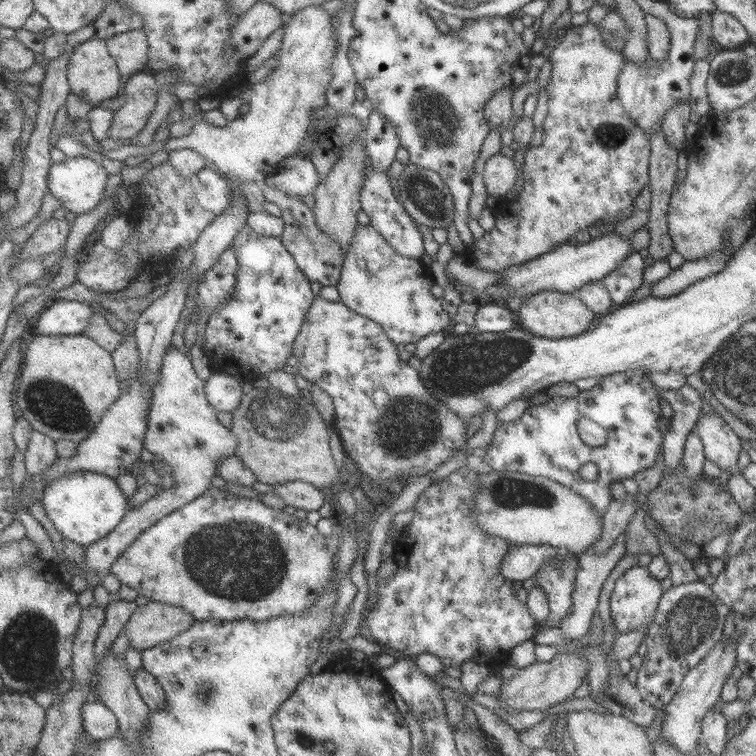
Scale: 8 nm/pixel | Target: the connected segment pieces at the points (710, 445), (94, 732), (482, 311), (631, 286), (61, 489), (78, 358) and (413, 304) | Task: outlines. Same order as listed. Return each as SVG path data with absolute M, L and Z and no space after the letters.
M717 413L700 415L693 430L702 442L707 460L719 466L721 472L728 469L730 475L739 473L741 439Z
M87 701L82 711L84 729L93 738L102 741L120 734L116 714L103 701Z
M503 303L478 304L471 330L477 332L506 332L516 328L515 316Z
M633 251L621 265L607 273L602 286L607 290L614 307L627 305L631 302L633 293L641 286L641 277L645 270L646 261L637 251Z
M79 471L52 480L44 488L41 502L46 516L64 538L89 548L122 523L128 511L127 497L115 477L93 471Z
M39 335L29 344L17 384L19 416L56 441L83 442L123 393L111 352L79 335Z
M359 224L335 288L339 302L346 308L378 324L392 344L407 345L417 343L427 334L443 332L450 324L441 302L429 292L433 283L434 279L421 259L400 255L370 224Z

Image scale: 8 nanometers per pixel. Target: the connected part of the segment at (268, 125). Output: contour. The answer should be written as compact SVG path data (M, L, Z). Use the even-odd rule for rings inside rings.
M320 5L310 6L292 15L286 23L283 43L275 54L275 70L263 82L251 85L251 89L240 91L240 98L250 106L247 113L238 115L224 127L201 119L195 122L188 135L181 137L170 138L166 137L165 133L158 132L153 138L153 144L145 145L145 152L155 154L159 150L165 150L170 153L175 149L192 148L212 162L222 176L228 176L230 182L265 182L266 174L271 170L269 166L276 166L288 156L300 154L300 148L305 144L311 130L315 129L311 114L327 104L327 85L331 80L329 63L338 50L331 19L331 14L325 12Z

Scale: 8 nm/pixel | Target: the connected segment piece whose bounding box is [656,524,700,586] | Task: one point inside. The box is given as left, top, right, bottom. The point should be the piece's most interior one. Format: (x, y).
(681, 571)

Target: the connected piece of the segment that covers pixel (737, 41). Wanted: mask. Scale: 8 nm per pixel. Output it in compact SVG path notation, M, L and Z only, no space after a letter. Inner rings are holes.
M714 9L711 13L711 34L718 49L731 49L750 43L744 26L730 14Z

